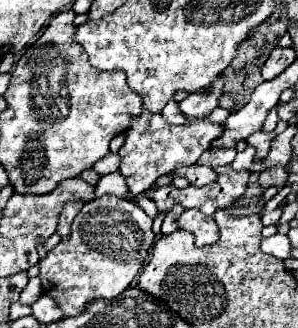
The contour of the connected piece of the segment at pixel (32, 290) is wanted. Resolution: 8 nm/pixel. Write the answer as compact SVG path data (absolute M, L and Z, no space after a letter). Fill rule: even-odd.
M30 278L28 286L26 286L26 288L22 290L22 294L20 294L20 302L32 306L40 296L42 296L42 284L40 284L40 278Z

